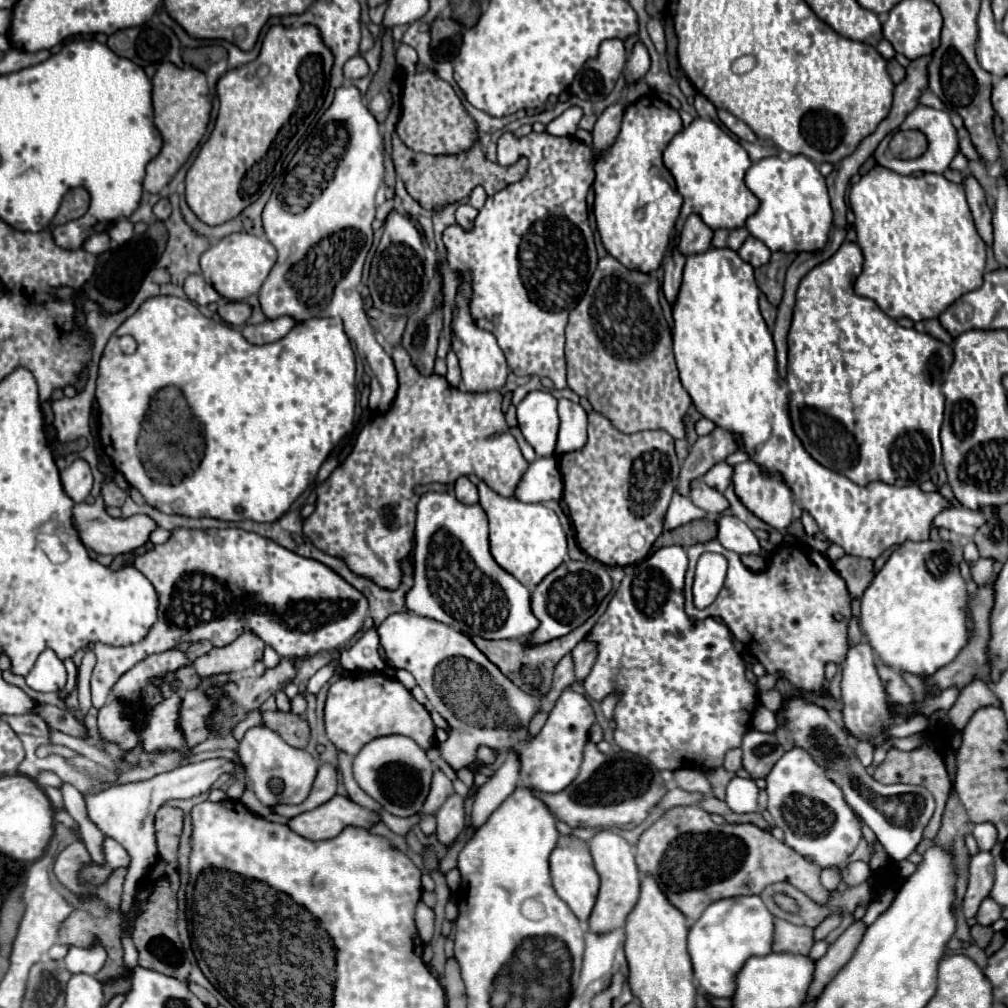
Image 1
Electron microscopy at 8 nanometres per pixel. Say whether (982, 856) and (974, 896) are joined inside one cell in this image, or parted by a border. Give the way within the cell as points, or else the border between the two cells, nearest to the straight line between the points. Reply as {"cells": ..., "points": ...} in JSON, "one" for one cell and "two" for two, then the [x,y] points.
{"cells":"one","points":[[975,877]]}

